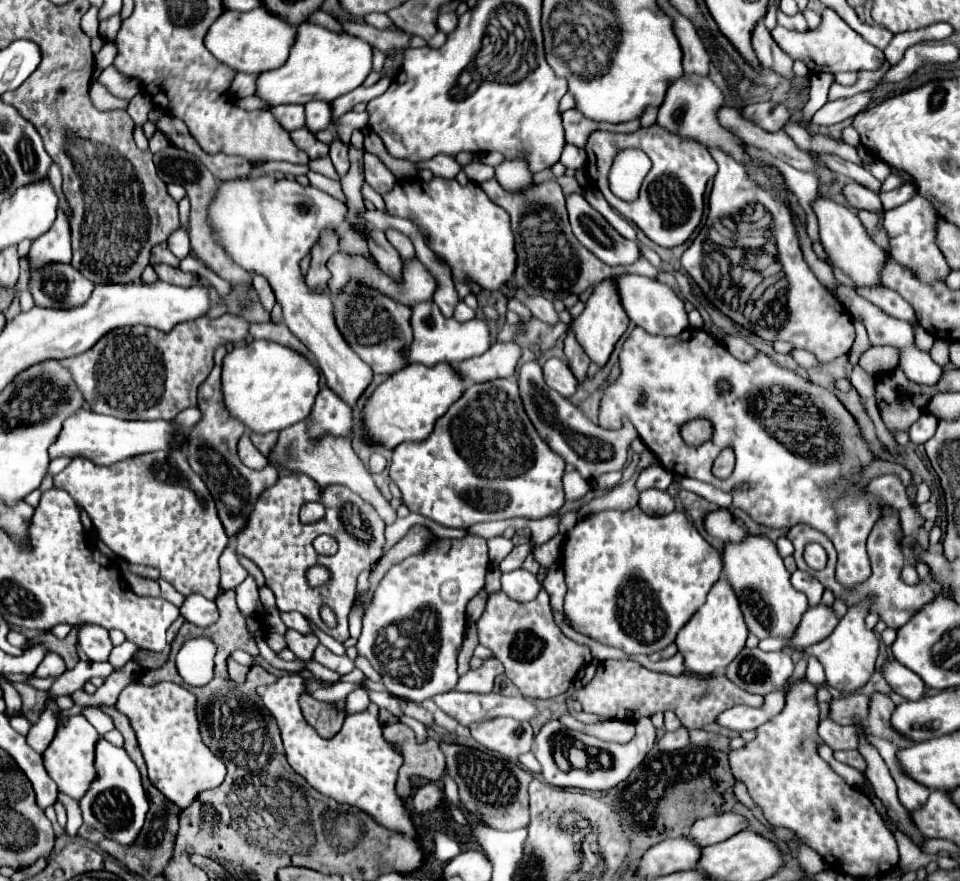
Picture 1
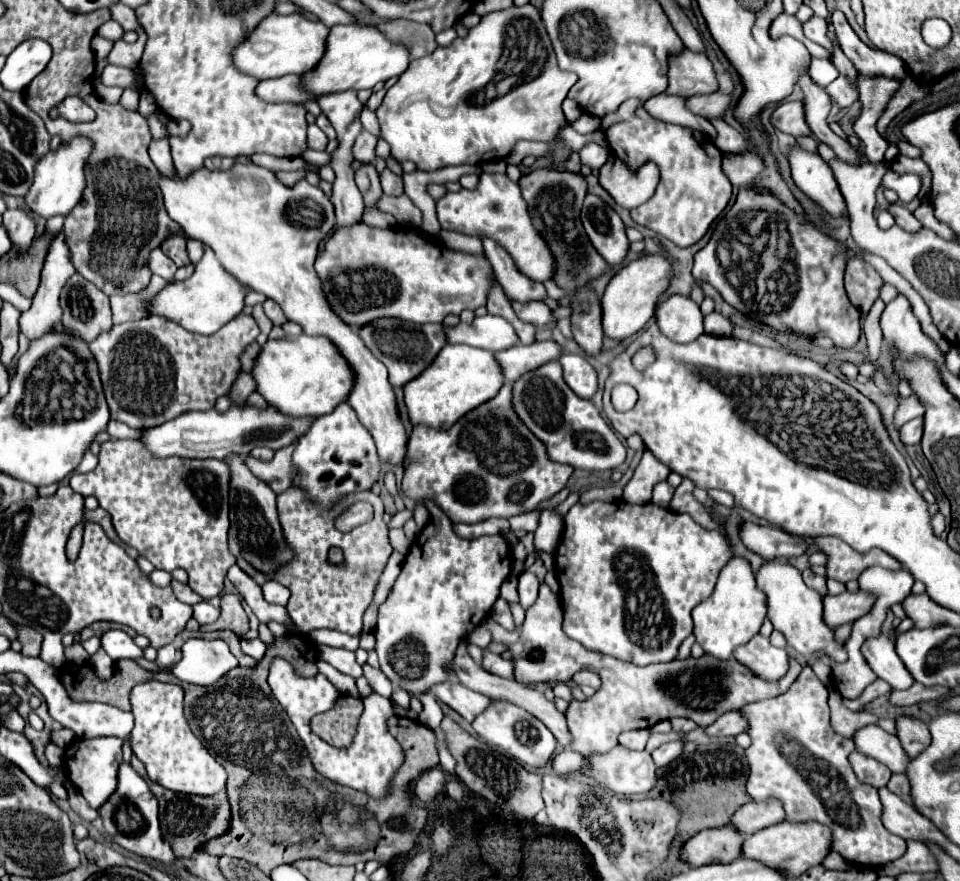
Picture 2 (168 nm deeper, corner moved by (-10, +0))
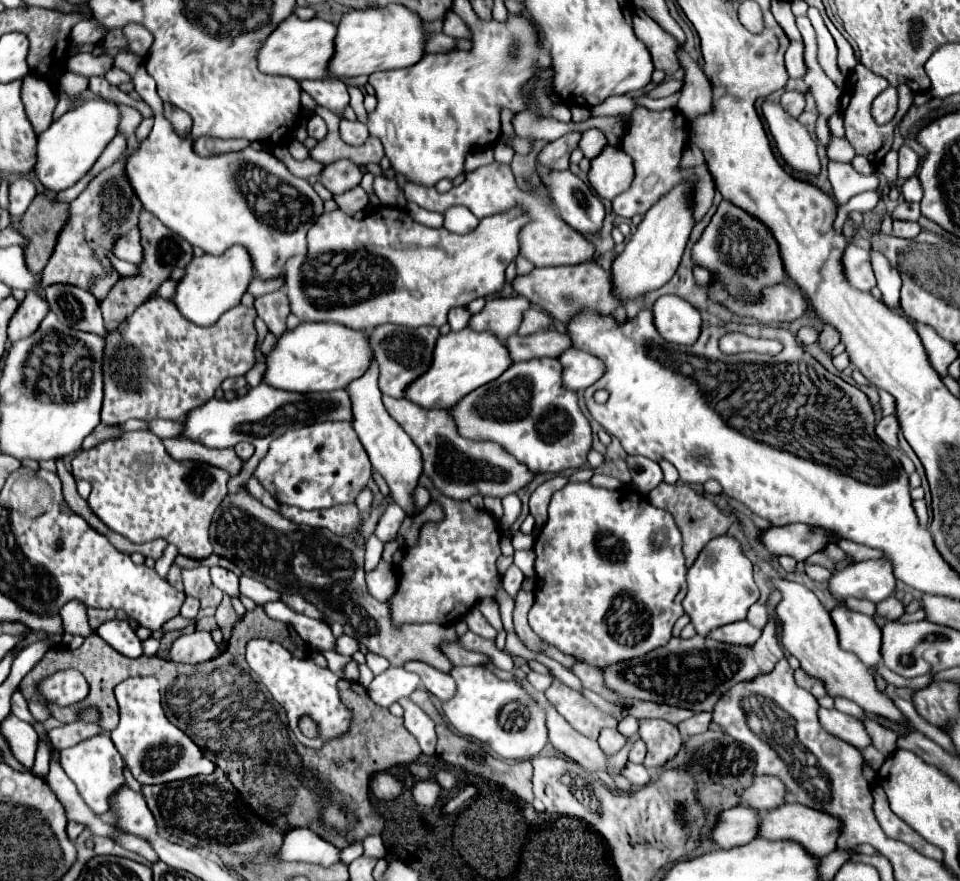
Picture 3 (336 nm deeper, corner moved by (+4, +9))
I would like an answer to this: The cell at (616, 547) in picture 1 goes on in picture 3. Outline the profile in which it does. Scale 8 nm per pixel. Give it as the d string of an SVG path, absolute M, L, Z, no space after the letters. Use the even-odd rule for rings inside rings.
M568 483L564 489L556 491L552 501L550 501L548 521L536 537L534 553L536 553L536 563L534 563L536 597L534 597L532 609L528 611L528 623L530 623L532 631L538 637L542 637L542 641L546 641L548 645L554 645L562 653L572 655L572 657L576 657L578 661L582 661L586 665L604 669L604 667L614 665L618 661L642 657L642 655L654 651L654 649L666 645L668 639L672 637L672 627L674 627L676 619L680 615L684 615L682 601L688 593L688 583L686 583L686 565L684 565L684 553L682 553L682 535L680 535L680 531L674 523L674 517L670 513L666 513L664 509L652 507L646 501L646 497L638 495L638 491L634 491L634 489L622 487L618 491L610 491L610 489L592 487L590 483Z

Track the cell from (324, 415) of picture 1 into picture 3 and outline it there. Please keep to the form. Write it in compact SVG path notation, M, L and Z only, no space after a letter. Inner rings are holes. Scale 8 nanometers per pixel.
M326 421L326 423L316 423L294 431L286 431L284 435L274 439L268 453L260 459L254 471L254 477L278 503L296 505L300 509L326 509L334 505L354 503L356 495L366 487L370 475L372 475L372 465L368 461L368 455L358 435L354 433L352 425L346 421Z

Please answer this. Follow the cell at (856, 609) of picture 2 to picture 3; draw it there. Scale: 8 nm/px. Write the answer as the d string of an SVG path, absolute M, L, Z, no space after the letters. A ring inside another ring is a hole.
M880 557L878 561L852 563L846 569L832 575L828 583L830 583L828 591L838 601L858 597L880 603L886 597L890 597L896 589L896 577L886 557Z

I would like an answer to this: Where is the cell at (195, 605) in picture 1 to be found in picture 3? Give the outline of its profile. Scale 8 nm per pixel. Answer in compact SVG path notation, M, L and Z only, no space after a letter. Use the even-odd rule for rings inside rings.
M186 597L180 615L182 615L184 619L196 619L196 617L198 617L198 611L200 611L200 601L194 599L194 597Z

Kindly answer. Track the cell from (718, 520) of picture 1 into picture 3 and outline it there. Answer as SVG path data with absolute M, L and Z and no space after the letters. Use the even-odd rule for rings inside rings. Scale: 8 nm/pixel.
M796 523L762 531L762 541L774 555L792 555L796 561L806 561L828 543L836 543L836 537L828 529Z

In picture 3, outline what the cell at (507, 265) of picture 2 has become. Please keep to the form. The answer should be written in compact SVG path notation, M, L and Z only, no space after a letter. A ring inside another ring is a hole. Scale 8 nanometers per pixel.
M460 205L458 207L450 207L444 213L444 227L450 233L464 235L470 231L474 231L478 227L478 224L479 220L470 213L470 209L460 207Z

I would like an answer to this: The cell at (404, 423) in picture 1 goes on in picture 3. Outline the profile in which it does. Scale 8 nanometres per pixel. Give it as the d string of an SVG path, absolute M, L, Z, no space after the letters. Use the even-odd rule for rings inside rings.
M470 327L458 333L452 331L448 335L438 337L434 349L434 361L428 373L418 377L418 381L414 381L406 389L406 397L426 409L446 409L458 403L466 393L500 377L510 365L512 357L510 351L506 349L506 341L500 341L496 335L488 331L474 331Z

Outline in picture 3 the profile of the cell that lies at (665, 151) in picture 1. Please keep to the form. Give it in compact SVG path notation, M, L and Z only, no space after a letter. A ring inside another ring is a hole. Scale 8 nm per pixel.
M638 107L632 111L630 129L622 139L622 149L632 157L636 177L632 187L626 193L620 193L612 199L612 209L616 215L624 219L632 219L634 215L644 215L652 203L656 203L662 195L666 195L682 177L690 177L694 181L694 205L696 213L694 219L700 221L702 215L710 209L712 197L714 197L714 183L706 169L706 165L692 169L692 171L678 171L678 161L682 155L682 147L686 147L688 141L688 123L682 113L674 113L672 109L666 111L650 111L644 107Z

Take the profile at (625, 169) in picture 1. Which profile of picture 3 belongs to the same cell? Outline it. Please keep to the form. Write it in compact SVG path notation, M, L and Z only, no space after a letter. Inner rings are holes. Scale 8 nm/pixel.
M608 145L594 161L588 173L590 185L602 199L612 201L626 191L635 177L632 159L619 146Z

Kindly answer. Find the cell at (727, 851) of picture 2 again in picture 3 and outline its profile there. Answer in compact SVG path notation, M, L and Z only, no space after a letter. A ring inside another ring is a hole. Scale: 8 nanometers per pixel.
M748 805L732 807L720 815L718 825L712 831L712 839L720 849L746 845L758 835L758 817L760 813Z

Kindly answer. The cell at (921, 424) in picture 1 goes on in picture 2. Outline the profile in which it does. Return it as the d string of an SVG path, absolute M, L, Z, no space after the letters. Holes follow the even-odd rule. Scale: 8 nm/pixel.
M914 418L908 424L902 426L900 430L900 440L904 444L920 444L920 438L924 434L924 420L922 418Z

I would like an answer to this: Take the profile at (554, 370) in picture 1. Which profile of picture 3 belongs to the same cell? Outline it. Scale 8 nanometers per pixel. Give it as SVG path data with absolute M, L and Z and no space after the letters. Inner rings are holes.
M574 347L560 355L560 363L564 367L564 385L572 391L586 389L604 375L604 363L598 357Z

